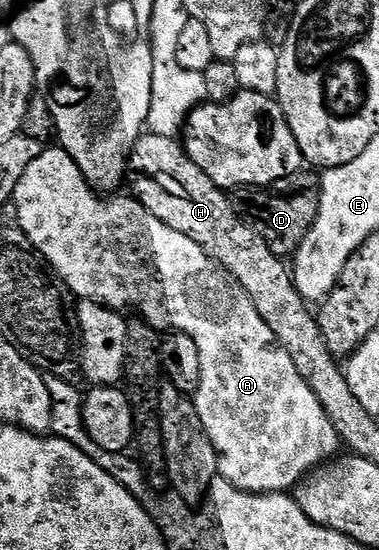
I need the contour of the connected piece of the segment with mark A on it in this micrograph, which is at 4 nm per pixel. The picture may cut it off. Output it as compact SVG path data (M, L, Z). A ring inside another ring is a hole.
M48 149L32 163L26 176L22 178L22 184L18 187L16 196L17 226L25 233L28 241L35 247L38 254L46 260L54 274L70 288L79 300L98 303L119 313L125 312L125 307L142 306L141 318L151 327L162 333L174 332L187 335L192 337L192 341L196 341L196 345L200 349L202 384L192 398L194 408L198 410L198 416L218 454L218 473L221 478L226 479L232 485L236 485L238 489L244 489L248 493L256 493L257 495L277 495L297 488L311 471L321 467L323 463L333 460L339 454L340 438L338 430L328 417L324 405L320 403L320 397L312 391L308 381L300 375L288 353L288 349L284 349L281 341L276 337L276 333L272 333L268 321L264 321L264 317L260 315L260 309L256 309L252 297L248 297L248 293L243 287L205 249L196 245L196 241L192 241L192 237L184 237L184 233L176 233L176 229L164 225L164 221L160 221L160 217L148 213L148 209L143 203L138 202L137 198L114 198L118 197L106 198L95 191L88 180L80 173L76 161L68 152L61 149L55 149L55 151Z

